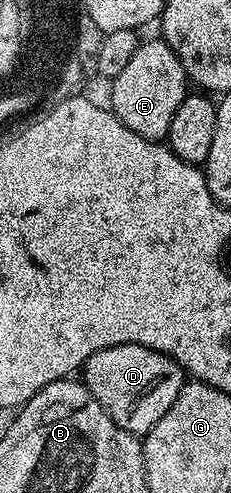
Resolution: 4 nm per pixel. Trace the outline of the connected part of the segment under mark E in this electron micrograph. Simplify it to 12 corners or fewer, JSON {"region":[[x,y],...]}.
{"region":[[152,38],[152,74],[116,74],[108,107],[165,141],[188,95],[180,58]]}

